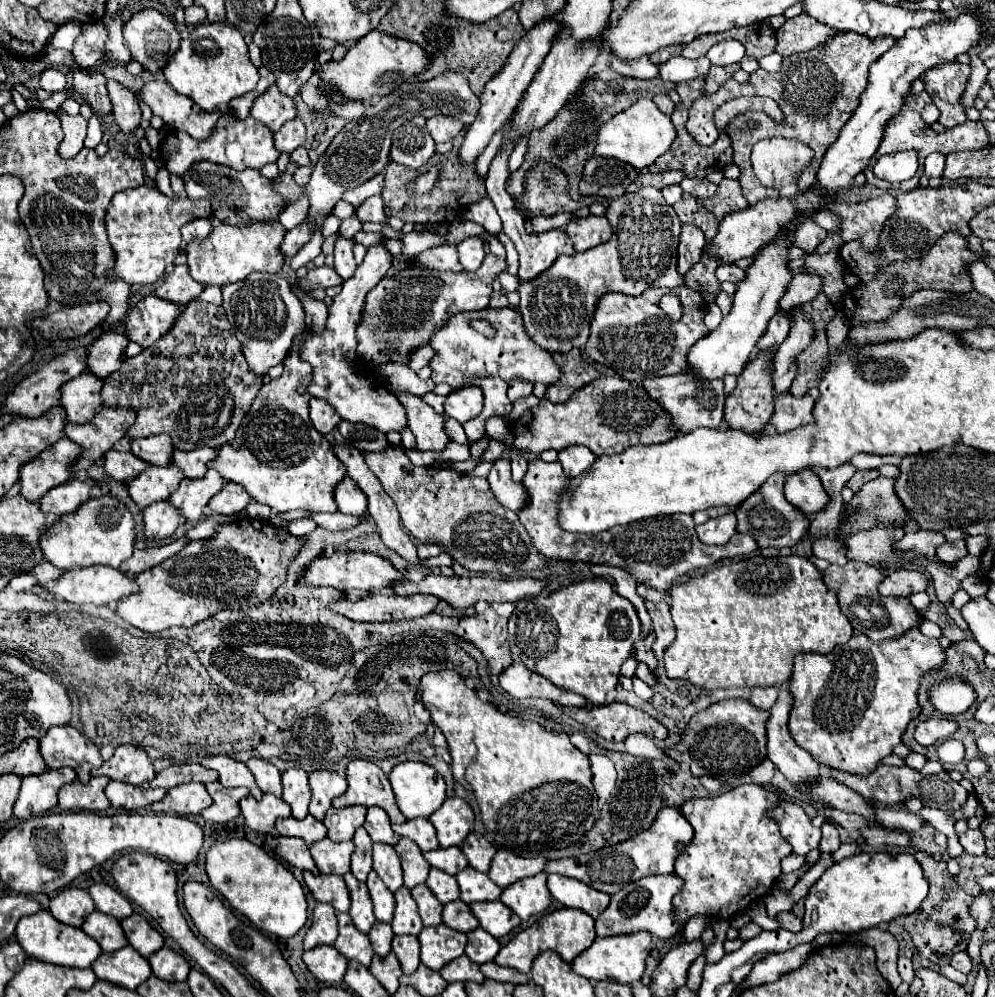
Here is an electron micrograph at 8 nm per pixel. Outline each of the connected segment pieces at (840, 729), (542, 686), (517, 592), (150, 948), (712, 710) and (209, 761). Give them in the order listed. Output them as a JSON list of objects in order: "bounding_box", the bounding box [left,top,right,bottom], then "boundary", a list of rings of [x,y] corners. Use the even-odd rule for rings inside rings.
[{"bounding_box":[788,629,946,775],"boundary":[[[910,629],[906,635],[894,639],[894,641],[882,641],[882,643],[872,643],[866,635],[862,633],[854,633],[852,639],[844,645],[836,645],[836,649],[832,653],[798,653],[794,657],[794,671],[792,671],[792,677],[790,677],[790,685],[788,685],[788,691],[792,693],[794,697],[794,705],[792,705],[792,711],[790,711],[790,733],[794,737],[794,741],[798,745],[802,745],[802,749],[806,749],[818,763],[824,763],[826,767],[832,767],[832,769],[842,769],[846,773],[858,773],[858,775],[866,775],[870,771],[874,771],[874,767],[880,763],[882,757],[890,755],[894,745],[898,745],[902,741],[902,733],[906,731],[908,723],[920,715],[920,705],[918,705],[918,687],[920,687],[920,679],[922,675],[934,671],[934,669],[940,669],[946,661],[946,653],[944,649],[938,645],[938,639],[934,637],[926,637],[922,635],[918,629]]]},{"bounding_box":[498,663,586,707],"boundary":[[[512,663],[498,675],[500,687],[512,697],[544,697],[562,707],[586,707],[586,699],[578,693],[556,687],[552,681],[542,677],[540,673],[530,671],[522,663]]]},{"bounding_box":[390,575,548,609],"boundary":[[[426,575],[420,583],[412,583],[412,581],[394,581],[390,585],[394,589],[394,593],[398,595],[414,595],[414,593],[426,593],[426,595],[434,595],[440,601],[446,601],[450,607],[454,609],[468,609],[474,607],[478,601],[488,601],[488,603],[502,603],[502,601],[518,601],[522,597],[528,595],[538,595],[540,591],[544,591],[548,587],[546,579],[532,579],[532,577],[524,577],[524,579],[490,579],[490,577],[444,577],[444,575]]]},{"bounding_box":[122,913,164,957],"boundary":[[[134,913],[132,917],[126,917],[122,921],[122,929],[126,933],[128,943],[138,953],[142,953],[142,957],[150,957],[152,953],[156,953],[164,945],[162,935],[142,915]]]},{"bounding_box":[666,701,768,781],"boundary":[[[718,701],[692,715],[676,747],[666,749],[666,753],[678,763],[686,763],[694,777],[712,775],[728,781],[730,775],[744,775],[766,759],[766,721],[768,713],[756,709],[750,701]]]},{"bounding_box":[200,755,262,801],"boundary":[[[212,755],[212,757],[204,757],[200,761],[206,769],[214,769],[220,775],[220,783],[224,787],[246,787],[250,791],[250,795],[258,801],[262,799],[262,791],[254,781],[254,775],[248,771],[248,767],[240,761],[234,761],[226,755]]]}]

